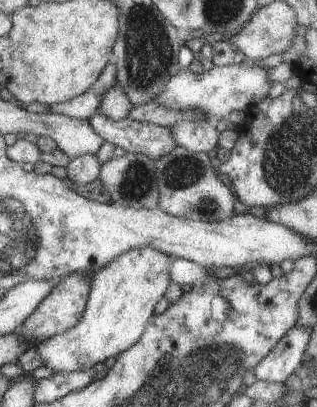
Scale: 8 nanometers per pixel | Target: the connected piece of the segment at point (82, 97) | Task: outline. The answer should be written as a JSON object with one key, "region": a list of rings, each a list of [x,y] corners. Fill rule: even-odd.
{"region":[[[109,62],[97,76],[97,79],[83,92],[67,101],[48,105],[48,111],[54,114],[88,120],[97,109],[100,99],[116,81],[115,66]]]}

